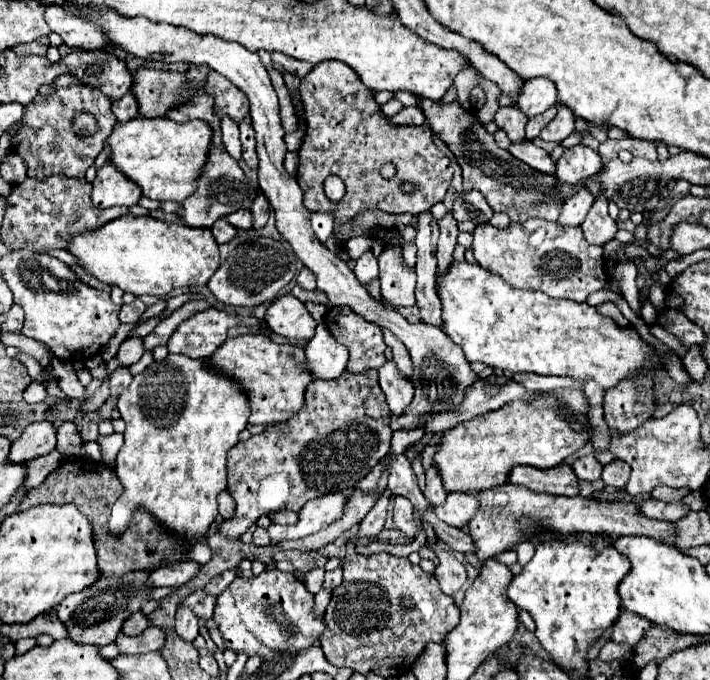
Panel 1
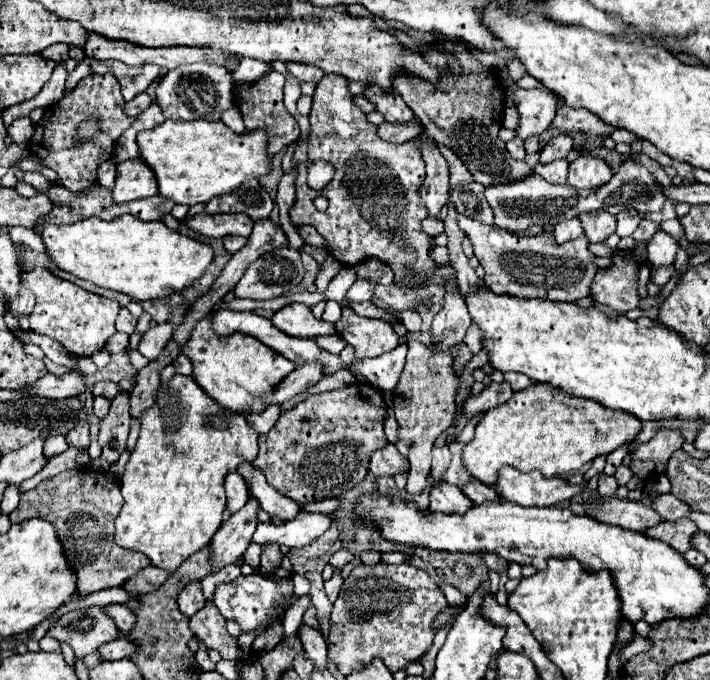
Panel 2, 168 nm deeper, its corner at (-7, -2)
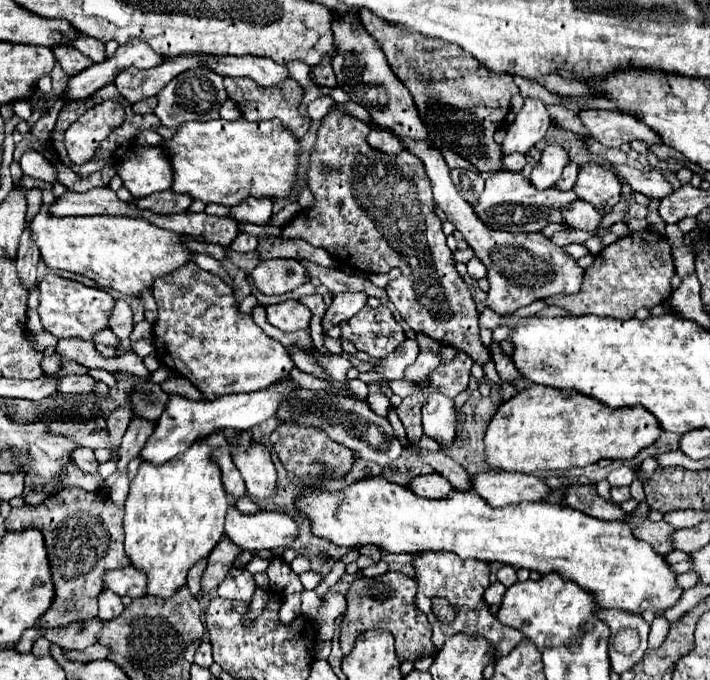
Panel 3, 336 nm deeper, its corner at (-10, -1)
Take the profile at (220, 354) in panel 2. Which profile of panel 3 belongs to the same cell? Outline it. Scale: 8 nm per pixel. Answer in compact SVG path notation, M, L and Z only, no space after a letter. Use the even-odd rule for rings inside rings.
M195 263L179 267L153 285L159 317L153 325L153 343L163 365L187 377L205 399L229 393L251 393L269 387L295 367L287 349L267 337L249 315L239 315L233 289Z

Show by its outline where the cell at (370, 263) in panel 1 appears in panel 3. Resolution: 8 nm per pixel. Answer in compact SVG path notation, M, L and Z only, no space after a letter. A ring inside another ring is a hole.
M345 291L345 293L337 293L333 297L331 307L325 311L325 317L321 321L323 329L329 331L333 325L349 319L351 315L359 313L359 309L363 309L367 305L367 295L363 291Z

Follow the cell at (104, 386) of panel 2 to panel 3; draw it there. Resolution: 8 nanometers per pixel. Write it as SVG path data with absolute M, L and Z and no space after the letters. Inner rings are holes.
M65 375L59 379L59 393L93 393L95 379L87 375Z

